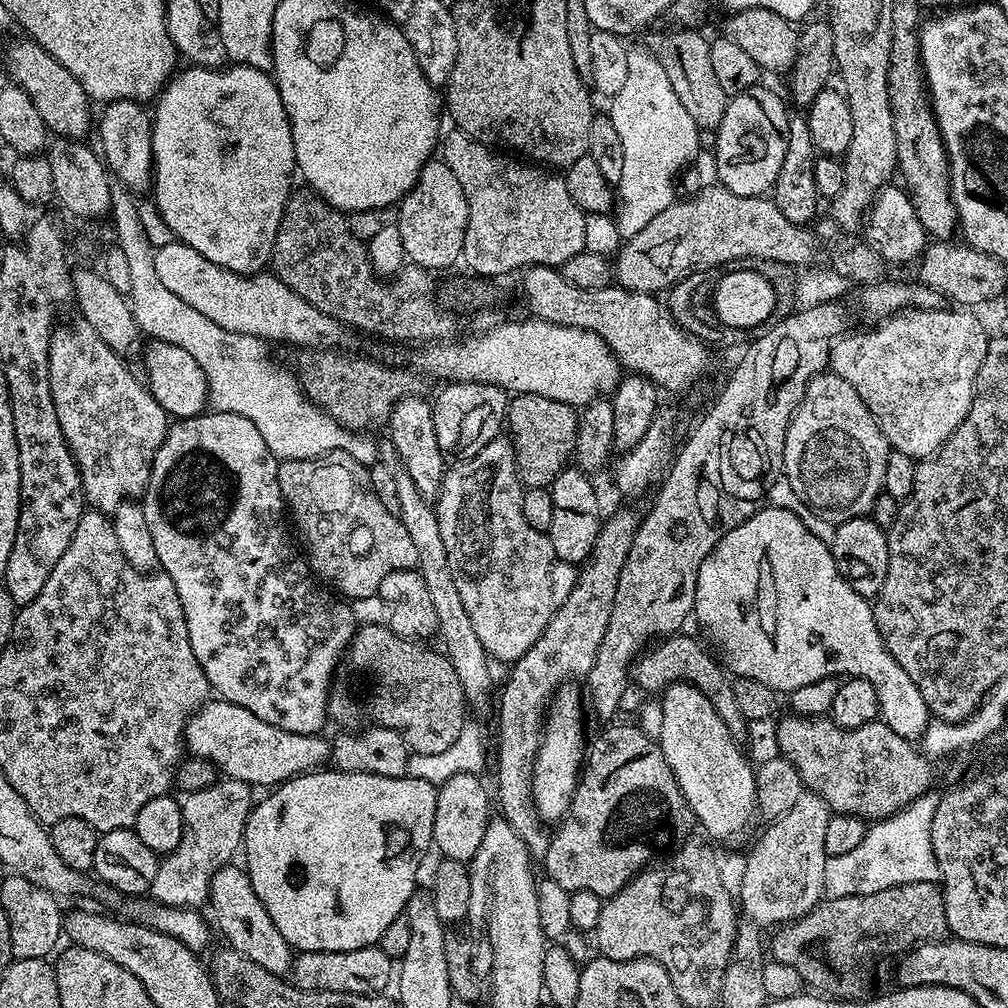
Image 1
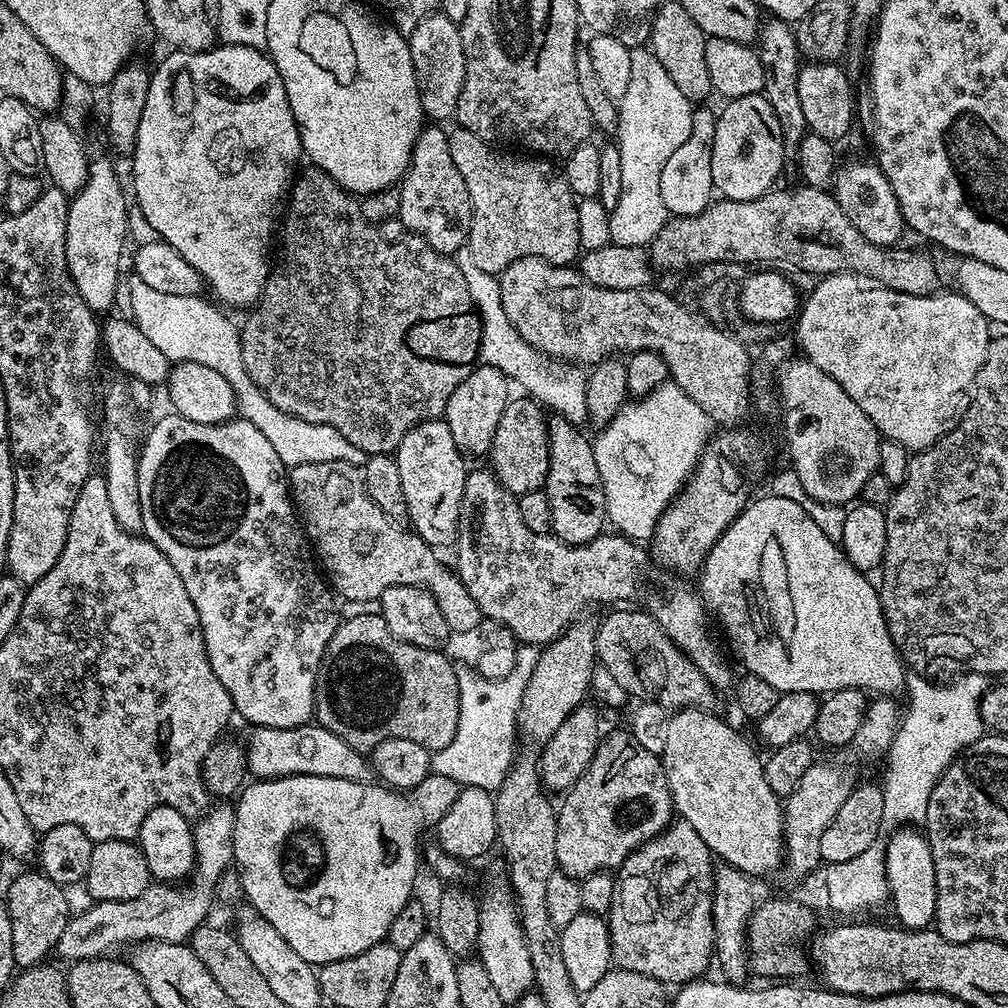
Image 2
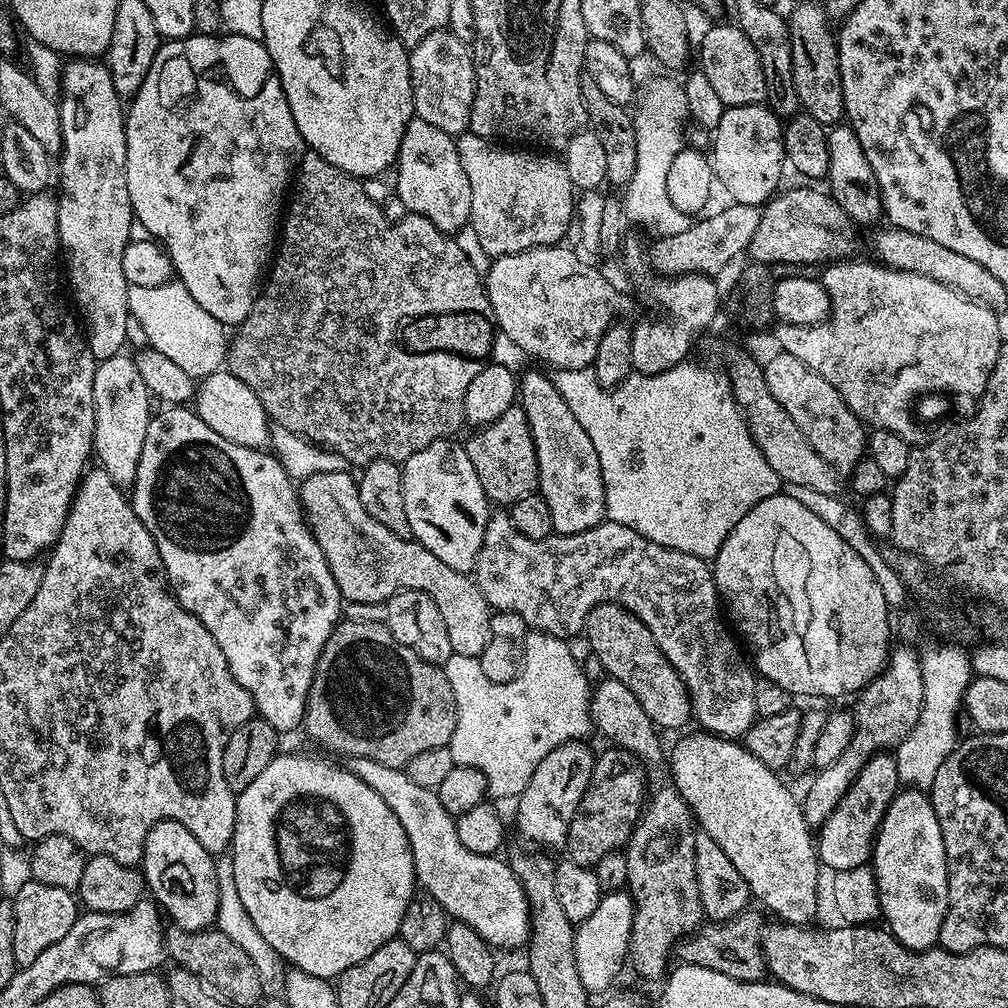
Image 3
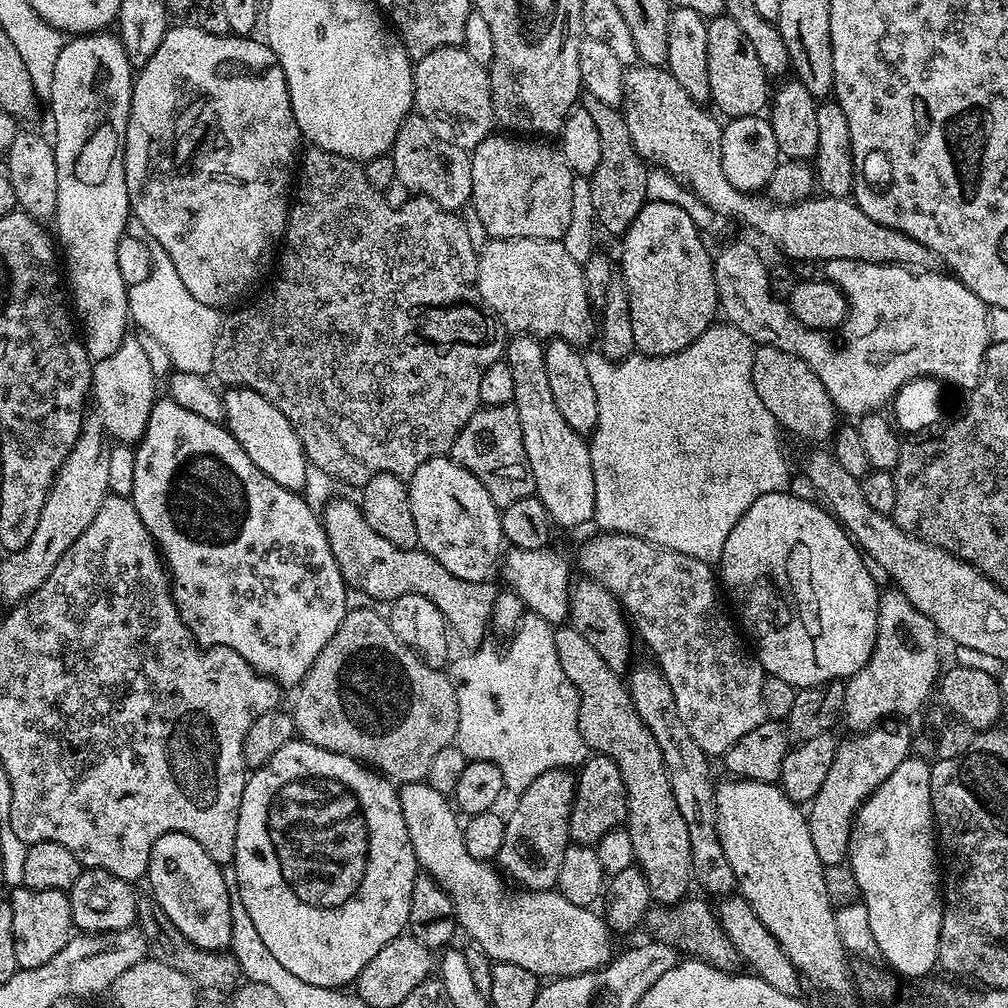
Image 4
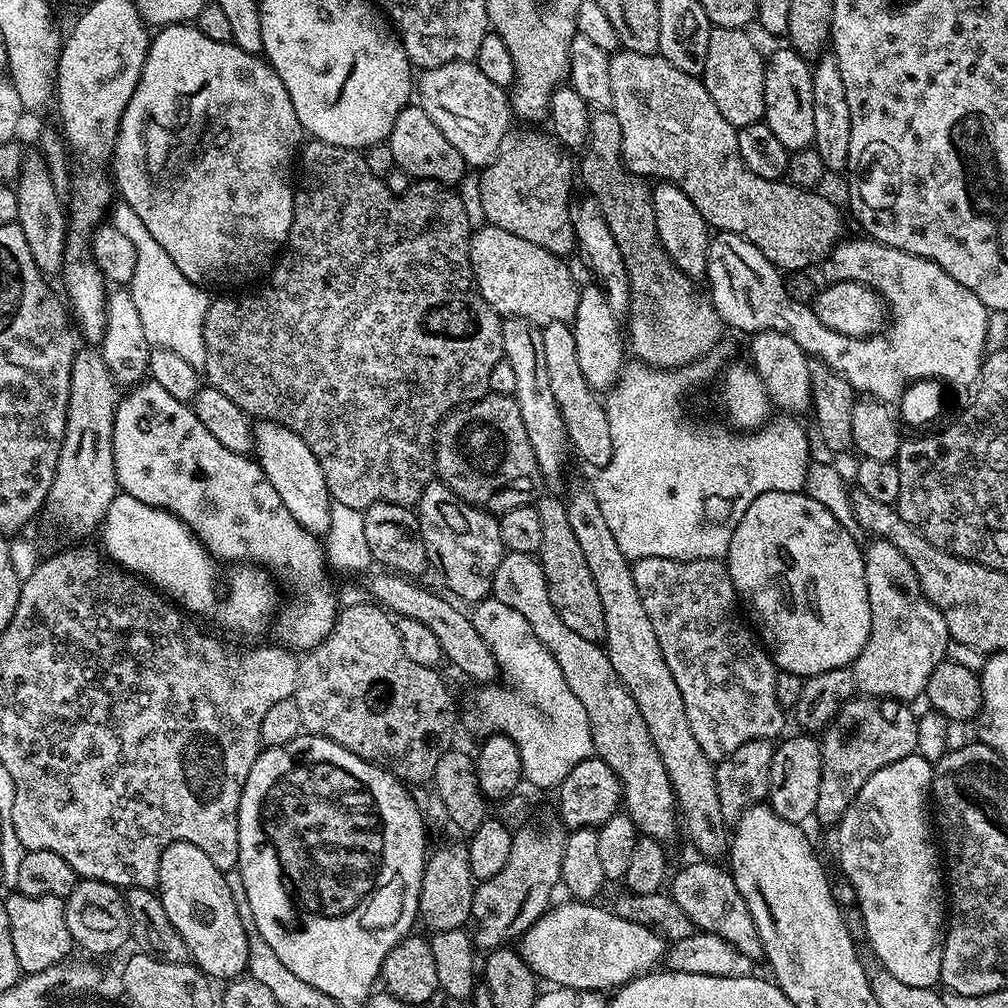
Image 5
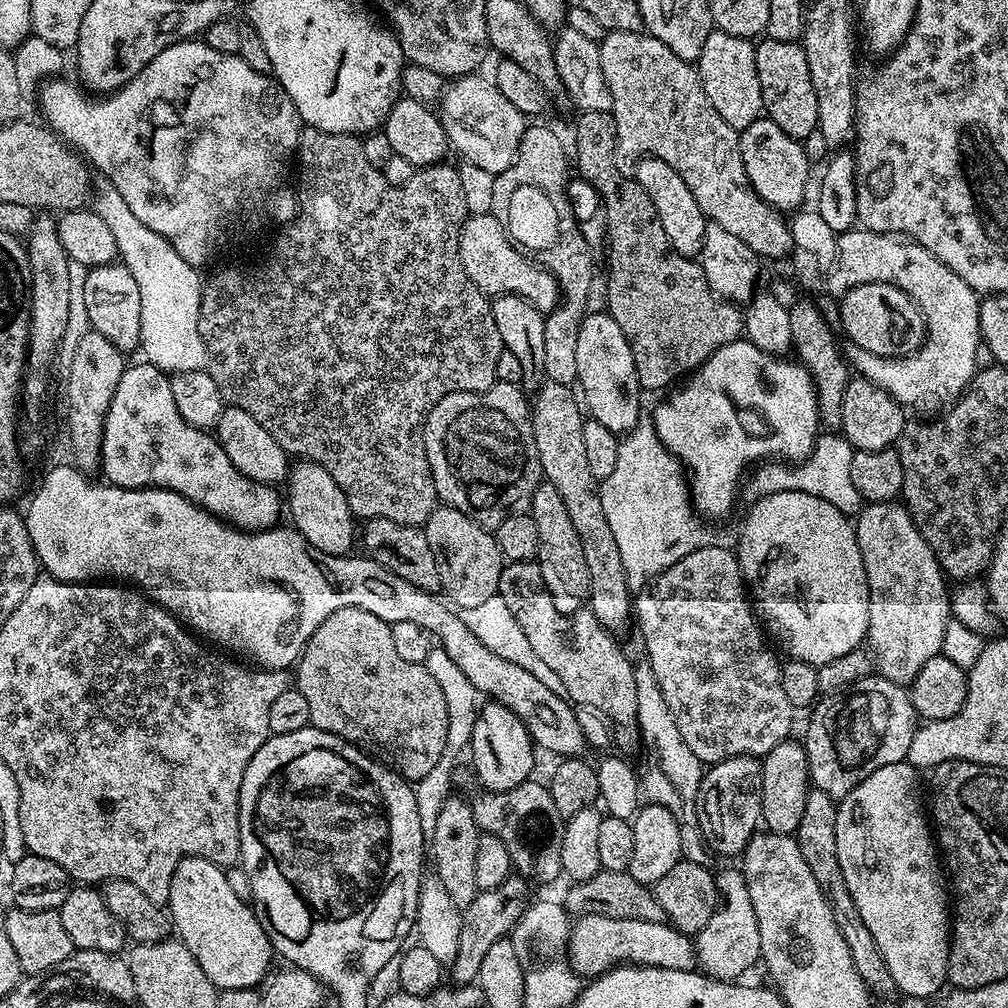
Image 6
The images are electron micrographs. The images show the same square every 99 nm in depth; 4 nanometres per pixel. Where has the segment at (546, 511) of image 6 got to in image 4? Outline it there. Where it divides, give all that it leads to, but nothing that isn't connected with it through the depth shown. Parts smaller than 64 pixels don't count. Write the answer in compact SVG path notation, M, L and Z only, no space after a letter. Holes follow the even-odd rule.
M580 578L577 584L575 581L571 585L568 611L571 627L580 632L582 638L586 638L586 642L590 642L591 648L598 653L598 658L602 658L602 662L606 662L606 666L610 666L612 672L627 673L633 663L632 634L634 638L634 632L616 595L609 588L602 587L596 580Z

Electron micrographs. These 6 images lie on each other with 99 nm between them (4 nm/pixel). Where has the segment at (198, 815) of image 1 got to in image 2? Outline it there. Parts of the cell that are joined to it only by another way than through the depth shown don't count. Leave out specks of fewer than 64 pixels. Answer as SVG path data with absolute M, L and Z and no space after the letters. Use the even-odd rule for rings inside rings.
M228 802L213 803L195 821L192 838L196 851L196 867L191 881L192 892L187 892L180 888L184 886L177 886L172 882L152 882L146 890L142 890L142 894L138 894L138 898L122 902L101 900L89 903L85 912L80 912L77 916L75 913L69 919L66 930L62 930L62 938L58 938L56 943L55 955L60 955L67 962L99 960L119 953L116 952L119 948L139 946L146 940L185 943L193 930L209 919L208 911L212 908L212 902L214 903L217 884L224 872L233 867L232 839L235 821L236 809Z

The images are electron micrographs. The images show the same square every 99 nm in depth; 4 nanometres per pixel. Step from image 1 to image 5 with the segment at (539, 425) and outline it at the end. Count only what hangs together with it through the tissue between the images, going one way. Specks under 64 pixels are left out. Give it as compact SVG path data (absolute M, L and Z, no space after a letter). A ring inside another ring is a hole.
M489 394L469 408L461 406L452 409L436 429L435 438L435 475L467 504L499 514L514 510L514 506L532 504L541 495L542 477L538 470L538 458L534 458L534 446L530 446L530 437L526 434L515 396Z

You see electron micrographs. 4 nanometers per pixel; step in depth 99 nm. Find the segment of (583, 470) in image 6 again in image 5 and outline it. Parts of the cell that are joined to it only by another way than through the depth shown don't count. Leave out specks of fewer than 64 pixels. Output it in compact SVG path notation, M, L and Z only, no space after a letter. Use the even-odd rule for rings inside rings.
M580 488L566 496L566 503L566 518L570 518L570 527L578 537L578 546L582 546L590 578L594 578L594 586L598 586L598 598L602 602L604 615L602 647L610 658L610 666L614 666L626 690L634 702L638 702L638 710L642 710L646 730L650 730L650 738L654 738L662 766L666 766L683 827L684 824L688 827L693 846L704 855L701 857L720 858L716 856L729 851L730 832L724 829L726 821L718 802L716 764L704 753L702 746L698 746L690 730L690 722L686 722L682 690L678 690L678 682L674 682L674 674L670 674L670 666L666 666L662 646L658 646L658 634L654 634L650 614L646 614L638 586L634 586L632 564L614 539L595 491L588 489L587 492Z

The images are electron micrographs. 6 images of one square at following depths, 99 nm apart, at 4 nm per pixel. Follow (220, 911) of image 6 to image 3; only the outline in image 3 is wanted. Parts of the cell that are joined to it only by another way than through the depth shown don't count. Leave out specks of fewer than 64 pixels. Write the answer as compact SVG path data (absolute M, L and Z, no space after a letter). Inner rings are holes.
M173 820L158 822L146 834L142 871L144 883L151 899L162 909L163 915L182 930L202 932L211 929L216 922L219 904L218 878L215 877L216 861L182 826Z

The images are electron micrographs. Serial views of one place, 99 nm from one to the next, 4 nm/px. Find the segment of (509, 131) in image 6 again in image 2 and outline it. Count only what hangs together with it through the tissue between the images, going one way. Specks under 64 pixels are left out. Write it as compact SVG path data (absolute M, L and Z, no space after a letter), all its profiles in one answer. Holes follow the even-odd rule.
M433 14L416 24L416 29L407 37L407 41L425 117L432 122L444 122L440 120L446 119L447 116L448 119L455 117L458 94L462 94L466 78L466 54L462 50L459 24L450 22L450 18L442 14Z

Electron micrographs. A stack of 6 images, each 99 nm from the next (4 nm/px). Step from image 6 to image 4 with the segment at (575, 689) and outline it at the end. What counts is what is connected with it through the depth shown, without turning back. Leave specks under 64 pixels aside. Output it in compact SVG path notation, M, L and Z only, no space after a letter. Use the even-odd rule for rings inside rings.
M571 626L557 627L555 634L558 662L580 701L578 730L588 749L609 756L622 774L628 795L626 827L630 842L634 842L636 864L649 884L651 899L656 904L677 904L689 895L688 887L694 884L690 833L678 811L678 802L674 802L662 750L658 750L658 742L654 742L654 734L650 734L646 722L638 718L627 683L598 658L590 642Z

